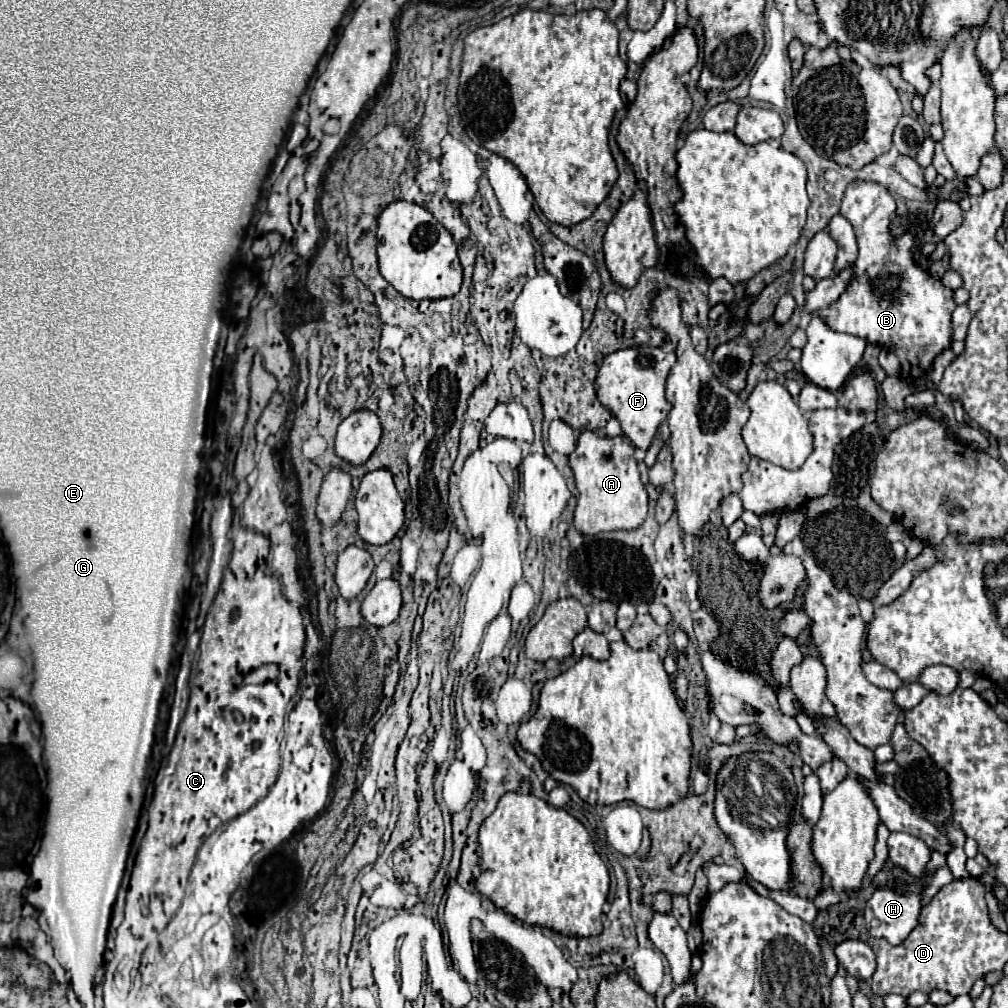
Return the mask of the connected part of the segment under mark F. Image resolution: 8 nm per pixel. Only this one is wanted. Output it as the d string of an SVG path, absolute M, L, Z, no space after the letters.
M628 347L614 351L604 357L598 377L596 377L596 395L598 401L612 411L612 415L620 421L624 435L638 449L648 449L658 425L668 417L672 405L664 397L666 377L676 363L674 351L664 351L662 347Z

